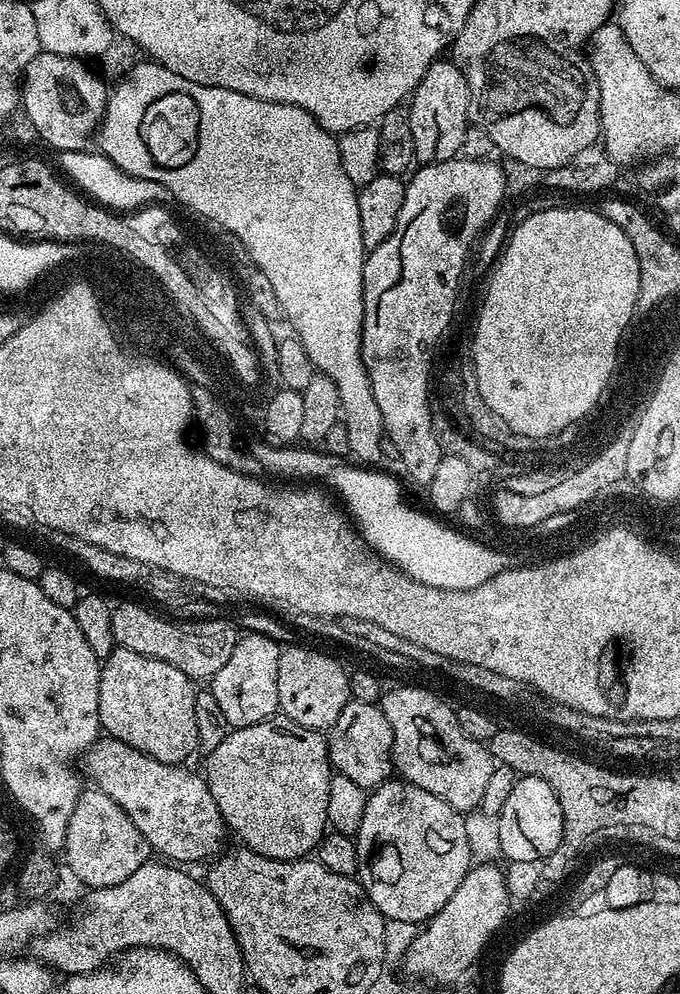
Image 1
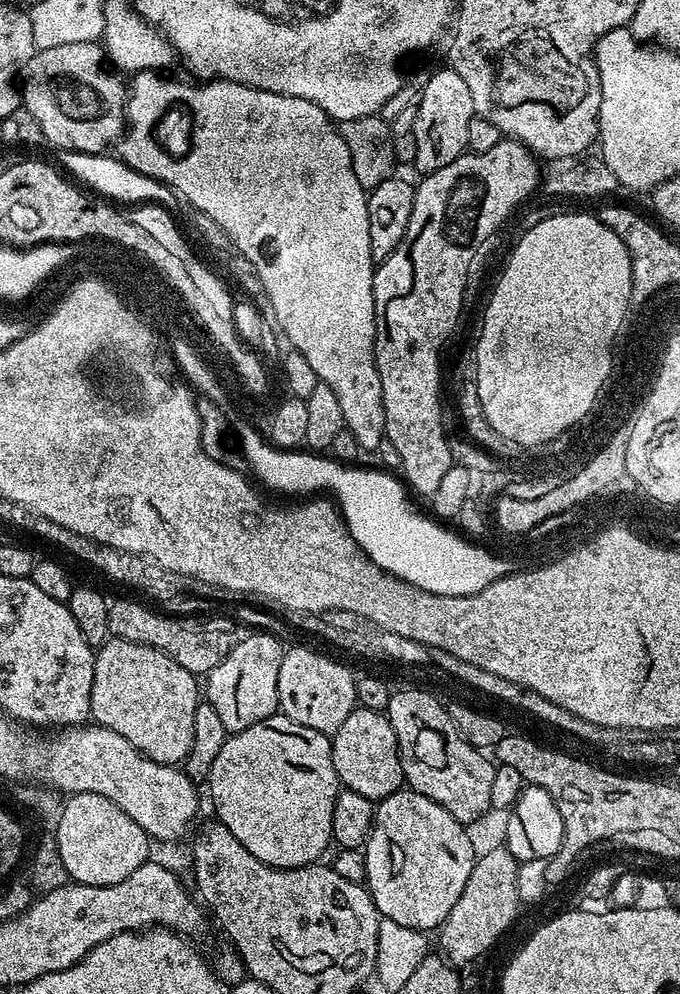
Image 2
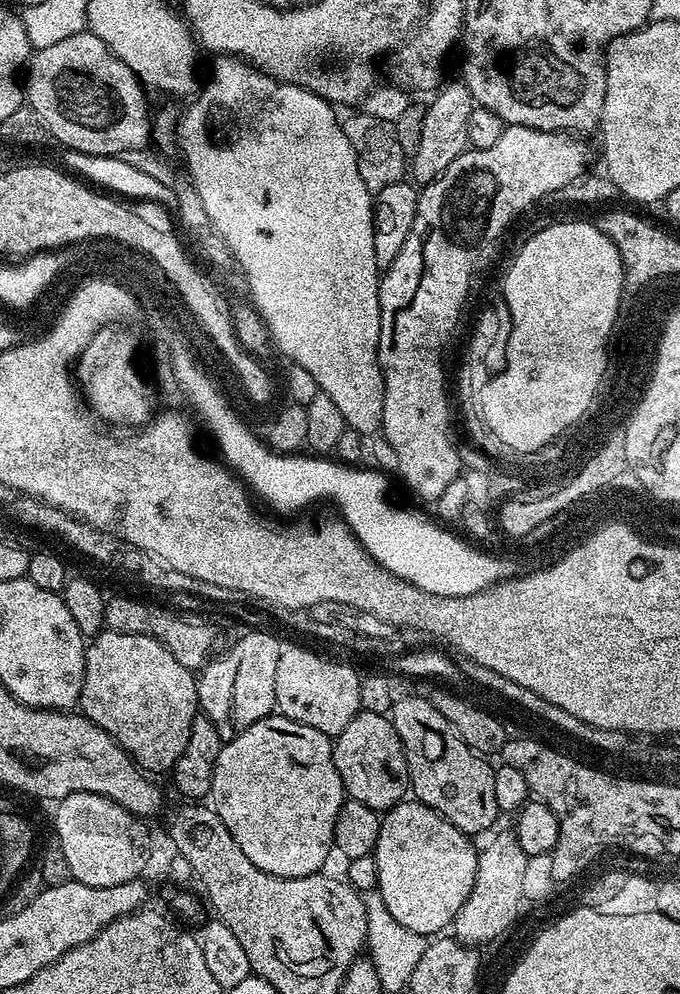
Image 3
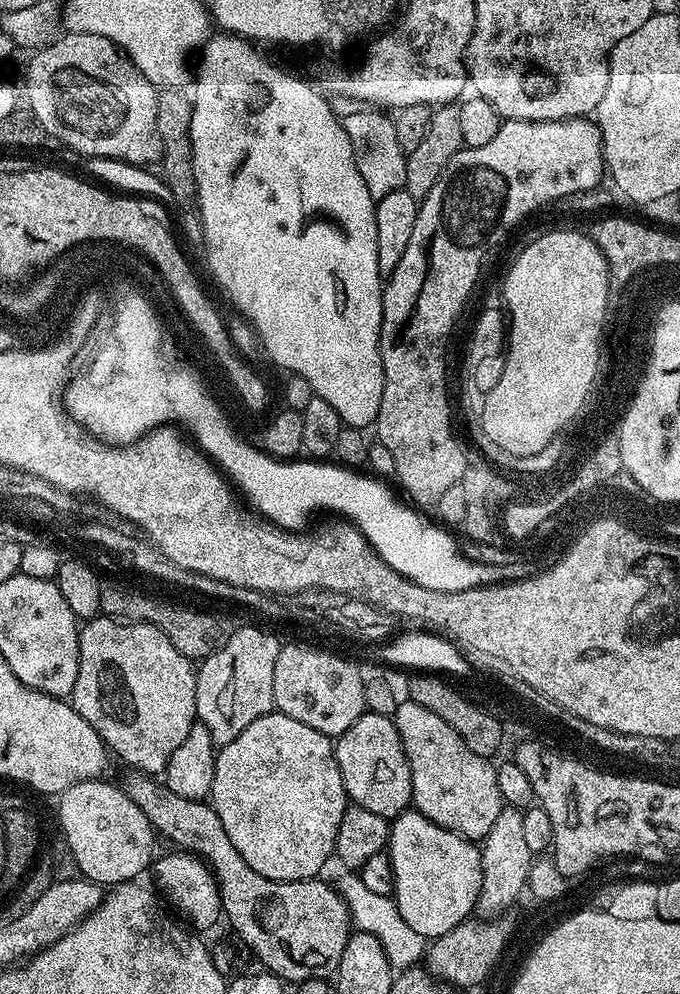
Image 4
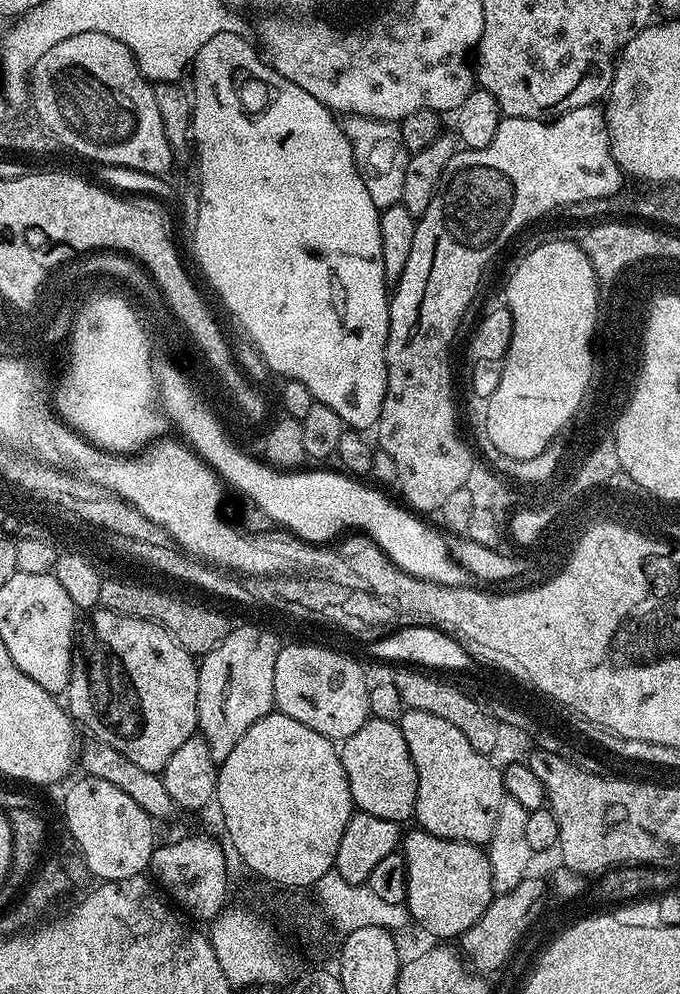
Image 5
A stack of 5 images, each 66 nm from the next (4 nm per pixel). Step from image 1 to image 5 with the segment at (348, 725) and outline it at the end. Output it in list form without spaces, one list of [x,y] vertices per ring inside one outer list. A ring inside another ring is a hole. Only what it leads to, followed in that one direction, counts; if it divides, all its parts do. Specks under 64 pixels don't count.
[[[369,718],[350,738],[339,745],[340,761],[346,770],[352,803],[359,811],[400,824],[411,821],[416,811],[418,774],[399,724]]]

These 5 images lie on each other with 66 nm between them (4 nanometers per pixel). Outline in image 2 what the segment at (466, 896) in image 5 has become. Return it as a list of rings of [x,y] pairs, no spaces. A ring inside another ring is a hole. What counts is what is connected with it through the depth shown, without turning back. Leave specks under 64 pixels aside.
[[[399,788],[379,801],[362,851],[366,862],[366,887],[381,917],[425,934],[431,933],[431,928],[432,931],[439,929],[446,922],[450,910],[454,910],[454,902],[462,898],[462,890],[466,890],[466,882],[470,882],[470,870],[474,870],[478,859],[478,851],[472,845],[468,832],[469,829],[460,824],[450,810],[438,806],[438,802],[426,798],[426,794],[418,794],[413,788]]]

